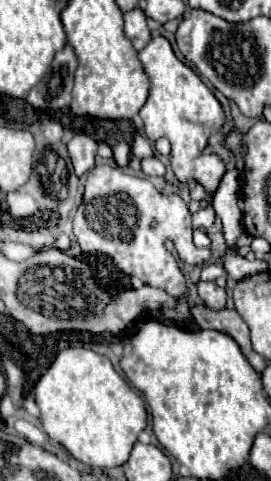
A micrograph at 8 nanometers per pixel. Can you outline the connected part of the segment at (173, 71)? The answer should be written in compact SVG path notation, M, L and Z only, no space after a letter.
M164 36L152 38L148 46L138 52L138 58L144 64L144 70L152 84L150 96L140 110L148 140L168 138L172 146L170 166L178 182L188 184L190 180L194 180L204 186L208 196L214 196L214 190L226 172L226 162L218 154L204 154L204 148L208 144L208 138L226 122L226 114L220 102L198 78L198 74L176 58L170 42Z

